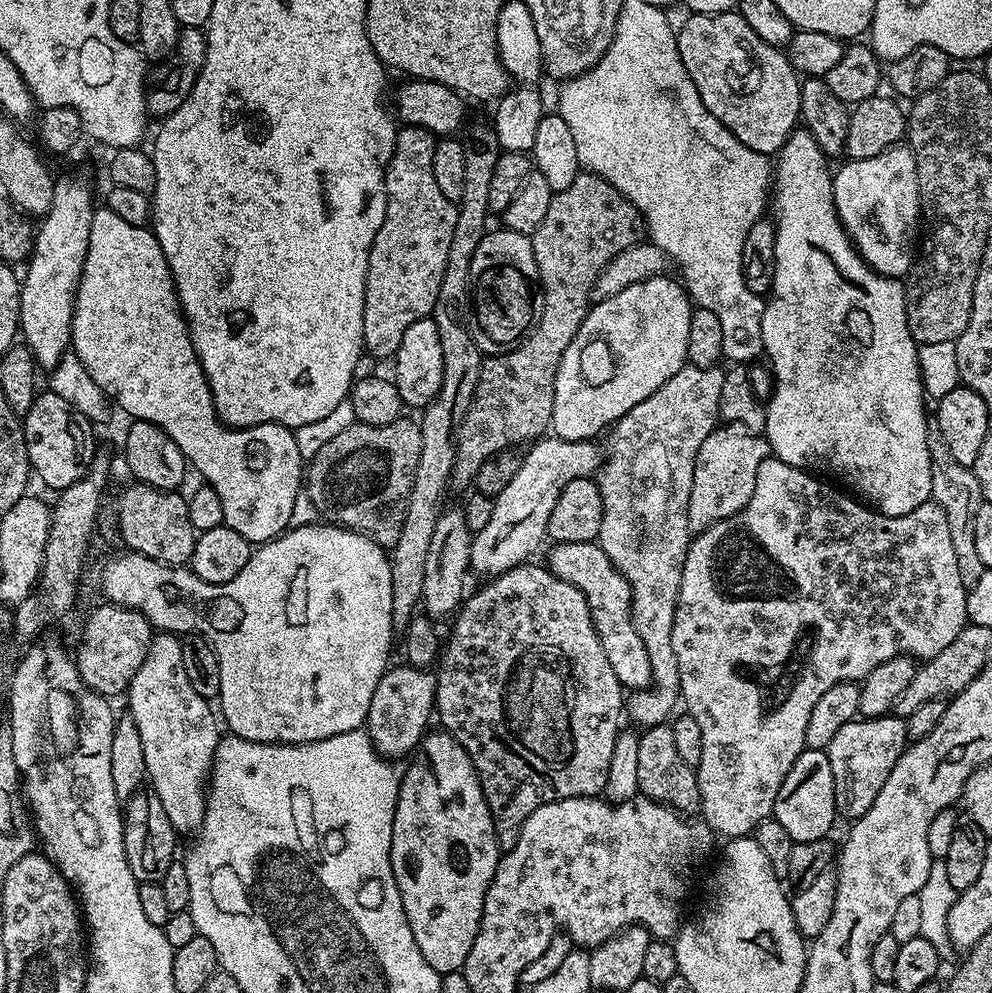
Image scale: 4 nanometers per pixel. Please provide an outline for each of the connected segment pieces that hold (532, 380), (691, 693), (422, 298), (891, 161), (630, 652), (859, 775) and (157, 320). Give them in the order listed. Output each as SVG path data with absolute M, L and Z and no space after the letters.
M581 171L580 175L574 178L574 182L566 186L566 190L553 195L538 230L530 237L534 262L540 275L538 319L519 343L501 351L504 352L501 356L492 356L489 360L487 357L481 363L476 393L466 410L464 420L456 429L456 461L452 467L450 481L453 489L464 488L467 484L469 487L475 481L482 462L486 462L491 456L519 449L519 444L531 445L551 429L554 414L554 382L560 359L586 318L598 274L614 257L622 254L622 250L641 243L644 231L644 219L634 206L634 202L630 202L617 188L610 186L606 178L595 176L593 172Z
M769 454L758 466L758 478L754 482L754 494L750 494L750 502L742 510L738 510L738 514L728 516L722 522L718 522L714 526L710 526L706 531L691 537L688 545L688 553L686 554L686 562L682 570L682 586L680 587L680 601L676 607L674 614L674 630L672 631L672 641L674 642L674 658L678 658L678 674L680 675L680 696L682 704L685 704L687 715L694 718L694 722L698 722L698 727L702 729L702 758L699 764L695 765L696 777L698 778L698 794L700 795L699 815L702 817L703 823L707 824L713 832L724 838L734 836L747 836L755 833L756 828L762 821L772 816L772 807L778 798L778 790L782 786L782 782L786 778L786 774L790 774L790 766L794 766L794 762L804 753L804 739L806 738L806 721L810 718L810 710L814 710L814 702L818 702L818 698L822 698L822 694L826 694L826 690L830 690L830 686L835 684L847 684L849 682L859 682L863 680L866 674L870 674L870 670L874 670L874 666L882 666L882 662L886 662L895 656L911 656L917 662L923 662L934 658L938 654L942 654L942 650L946 650L946 646L950 646L950 642L954 642L954 638L958 638L958 634L969 623L967 614L967 596L969 589L962 582L962 574L958 574L958 561L954 555L954 545L950 542L950 524L946 522L946 512L942 510L942 506L934 503L926 503L918 506L918 510L910 510L910 514L902 514L901 516L884 516L882 513L873 510L867 503L861 502L859 499L853 498L851 495L845 494L839 487L833 486L831 483L825 482L823 479L817 478L813 473L804 471L803 468L795 468L786 462L779 460L777 456Z
M404 126L396 133L394 150L384 175L386 194L386 218L374 234L374 242L368 251L368 273L364 291L364 351L370 357L395 357L402 346L402 334L414 326L414 322L431 317L434 302L438 298L438 286L442 286L442 274L446 270L446 254L450 254L450 242L454 239L454 222L458 222L457 205L434 182L434 150L438 140L433 133L419 126Z
M911 147L887 148L882 154L874 154L874 158L844 162L840 169L835 169L832 193L842 226L872 271L883 276L907 277L918 244L916 227L922 224L916 155Z
M553 543L551 547L546 567L558 578L582 590L592 611L592 621L602 642L602 650L606 650L606 658L620 685L628 690L647 689L652 682L652 667L646 646L642 646L642 638L638 638L638 630L632 621L632 591L624 575L612 565L610 558L606 558L599 543Z
M869 716L846 722L834 738L830 738L830 746L826 749L830 758L830 771L834 774L834 802L837 813L848 822L855 822L874 806L874 798L878 798L882 786L886 786L886 778L890 778L890 770L898 762L898 758L908 747L908 721L903 716Z
M106 206L97 207L92 213L90 246L86 250L86 262L80 275L80 284L76 288L76 305L72 311L72 342L70 348L80 359L82 366L86 366L86 370L90 372L90 378L94 378L94 382L98 382L98 386L102 386L102 390L108 395L109 401L119 411L121 408L132 420L145 420L151 424L156 424L174 441L178 446L178 450L182 450L185 461L191 467L193 464L204 475L203 483L212 488L214 494L218 494L218 502L222 502L222 514L224 515L226 527L230 530L238 530L238 534L242 534L242 538L246 538L249 544L259 546L280 535L291 525L294 500L302 490L302 477L306 472L306 462L298 454L295 431L291 428L284 428L280 424L259 424L253 428L229 428L225 425L216 412L212 391L208 386L208 379L198 362L192 339L188 336L188 324L184 320L184 312L180 309L180 299L172 281L170 266L162 254L162 246L158 246L151 227L126 222L124 219L118 218L118 214L114 214L114 210L110 210Z

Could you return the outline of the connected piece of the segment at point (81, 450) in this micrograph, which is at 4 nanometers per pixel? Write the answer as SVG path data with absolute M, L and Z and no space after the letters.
M51 390L41 391L23 416L22 423L29 469L42 478L46 486L61 490L72 486L88 472L91 460L98 451L98 445L92 441L94 428L86 417L74 411L70 402L58 398L58 394Z

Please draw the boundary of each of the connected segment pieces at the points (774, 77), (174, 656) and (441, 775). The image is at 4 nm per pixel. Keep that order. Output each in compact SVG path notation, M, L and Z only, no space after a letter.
M739 11L719 12L709 16L698 12L689 15L687 18L689 20L684 25L679 25L676 34L676 45L678 46L678 54L682 58L682 66L686 66L690 78L698 90L698 98L702 98L702 106L706 106L706 110L710 110L710 114L714 114L714 118L718 118L718 122L722 122L722 126L726 126L726 130L730 130L730 134L734 134L734 138L738 138L738 142L750 146L750 150L758 150L769 157L779 153L780 147L788 141L788 135L797 131L798 121L800 120L800 86L802 80L798 73L792 69L792 64L789 62L787 55L781 49L762 42L762 38L758 38L758 34L754 34L754 30L750 30L746 18L742 18Z
M171 632L153 635L146 650L146 658L142 658L142 666L138 666L138 674L134 674L130 682L126 699L128 699L127 711L134 718L134 726L138 726L138 735L142 738L142 750L146 754L148 771L146 780L151 791L156 793L158 802L162 802L162 810L166 810L166 818L170 818L177 833L199 832L208 805L206 781L212 771L212 759L222 738L222 732L216 729L218 716L213 705L204 700L202 694L194 690L194 686L190 686L186 666L182 663L182 640L179 635Z
M432 730L420 741L418 748L419 751L407 761L407 763L409 762L408 769L406 767L403 769L400 778L398 802L394 810L394 834L390 838L390 862L394 870L394 882L398 886L398 894L402 894L402 910L406 910L406 922L410 926L410 934L414 934L414 942L418 942L418 950L422 950L422 958L426 958L426 962L430 962L430 966L434 966L436 972L447 974L463 969L466 954L470 954L470 946L474 946L474 938L478 938L486 894L496 873L496 867L500 865L502 853L496 841L494 822L490 818L488 803L482 794L482 786L476 773L476 767L472 764L472 760L462 745L450 733L443 730L437 730L437 732Z

